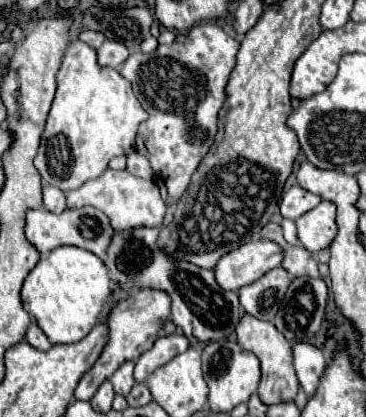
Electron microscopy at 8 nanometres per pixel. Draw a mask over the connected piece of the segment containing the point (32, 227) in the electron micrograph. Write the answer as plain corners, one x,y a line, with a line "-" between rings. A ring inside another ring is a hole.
83,206
77,210
67,208
61,214
53,214
45,208
37,208
37,210
27,210
25,214
25,236
37,248
39,254
47,254
57,246
69,244
69,246
85,248
97,254
99,258
103,258
103,250
107,250
107,242
111,240
111,234
113,228
109,224
109,218
101,210
95,210
93,206

